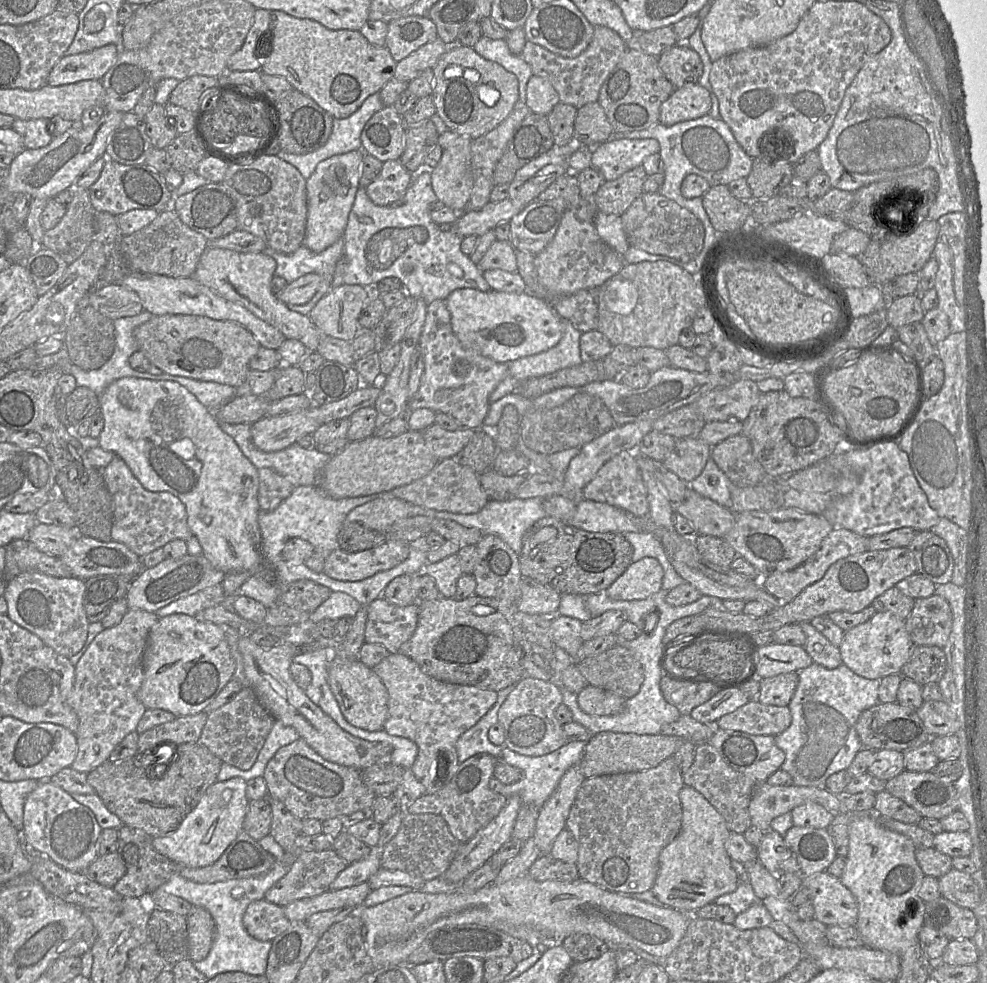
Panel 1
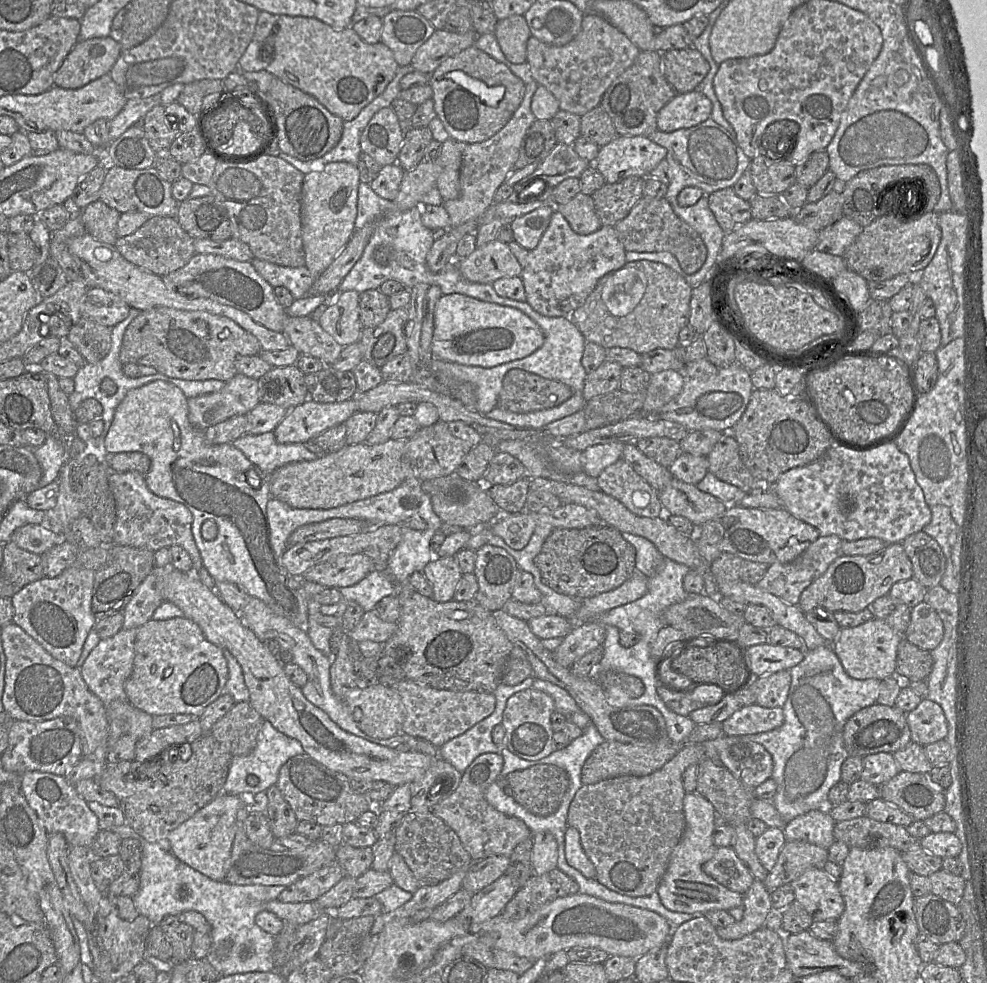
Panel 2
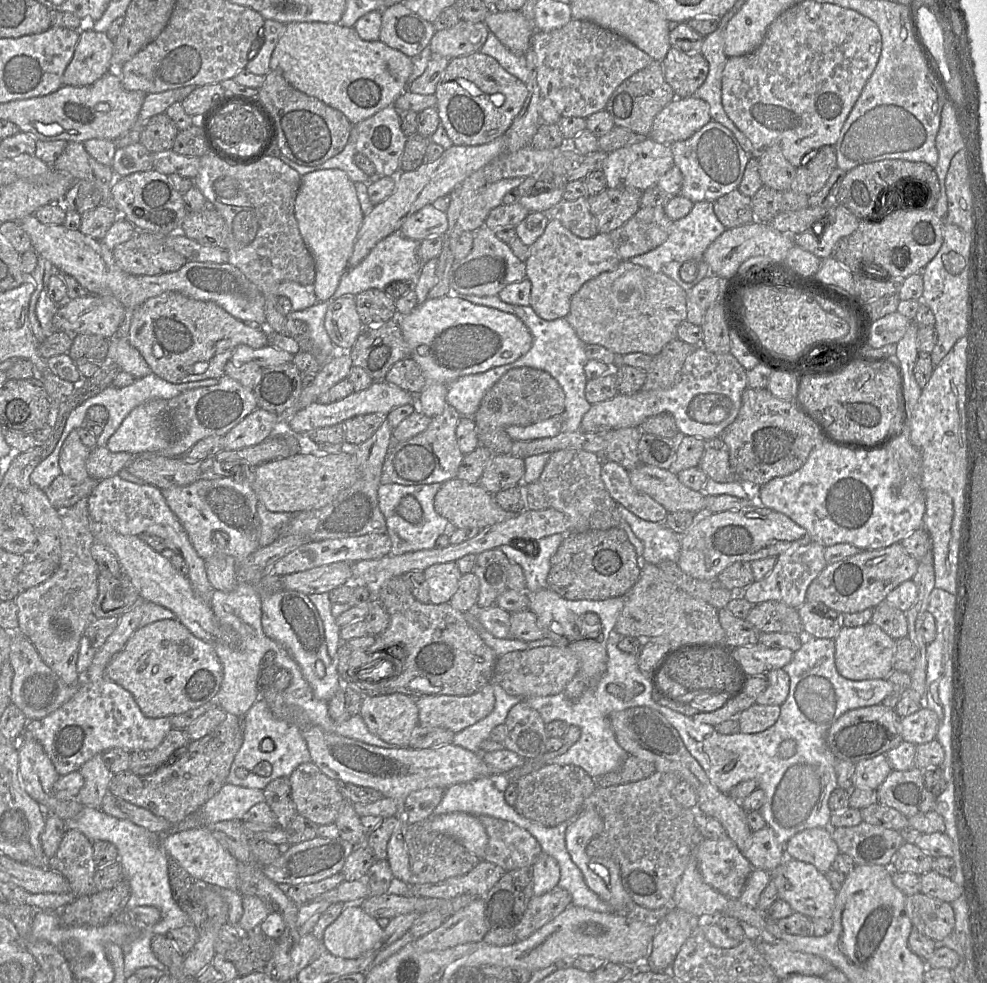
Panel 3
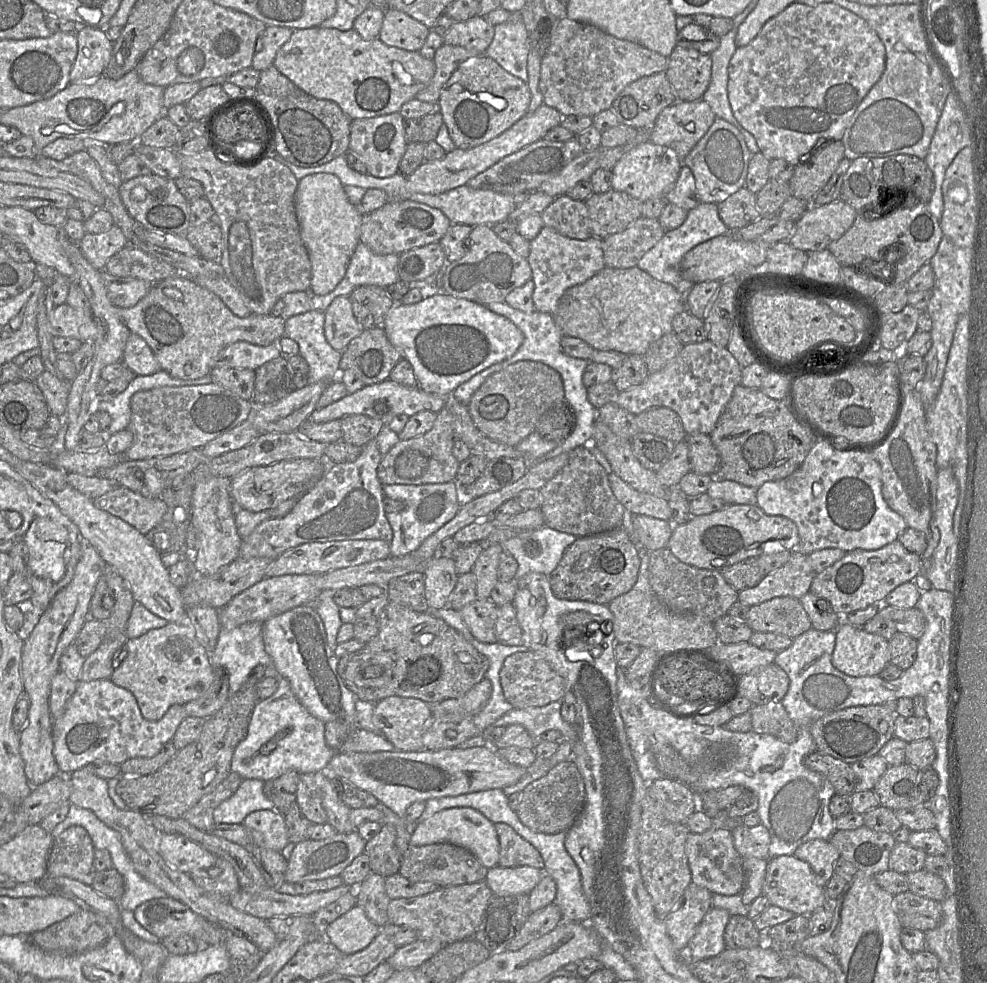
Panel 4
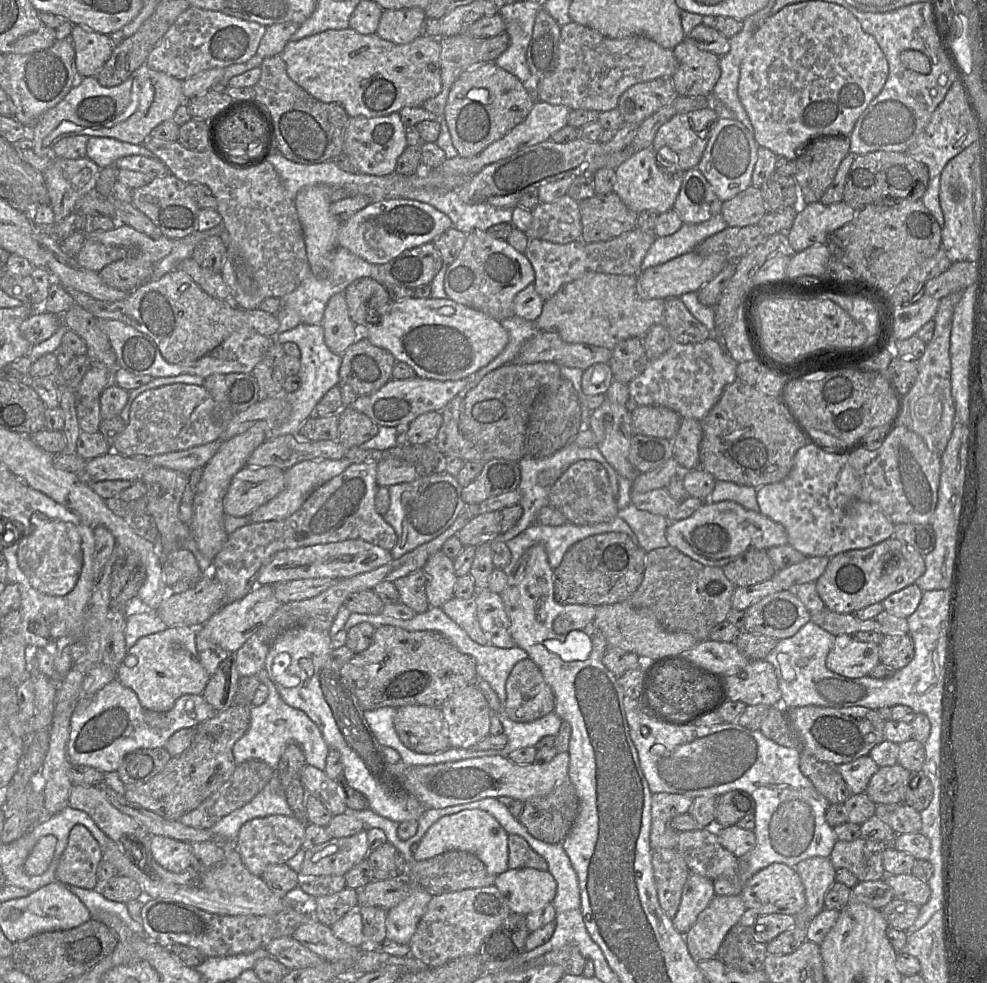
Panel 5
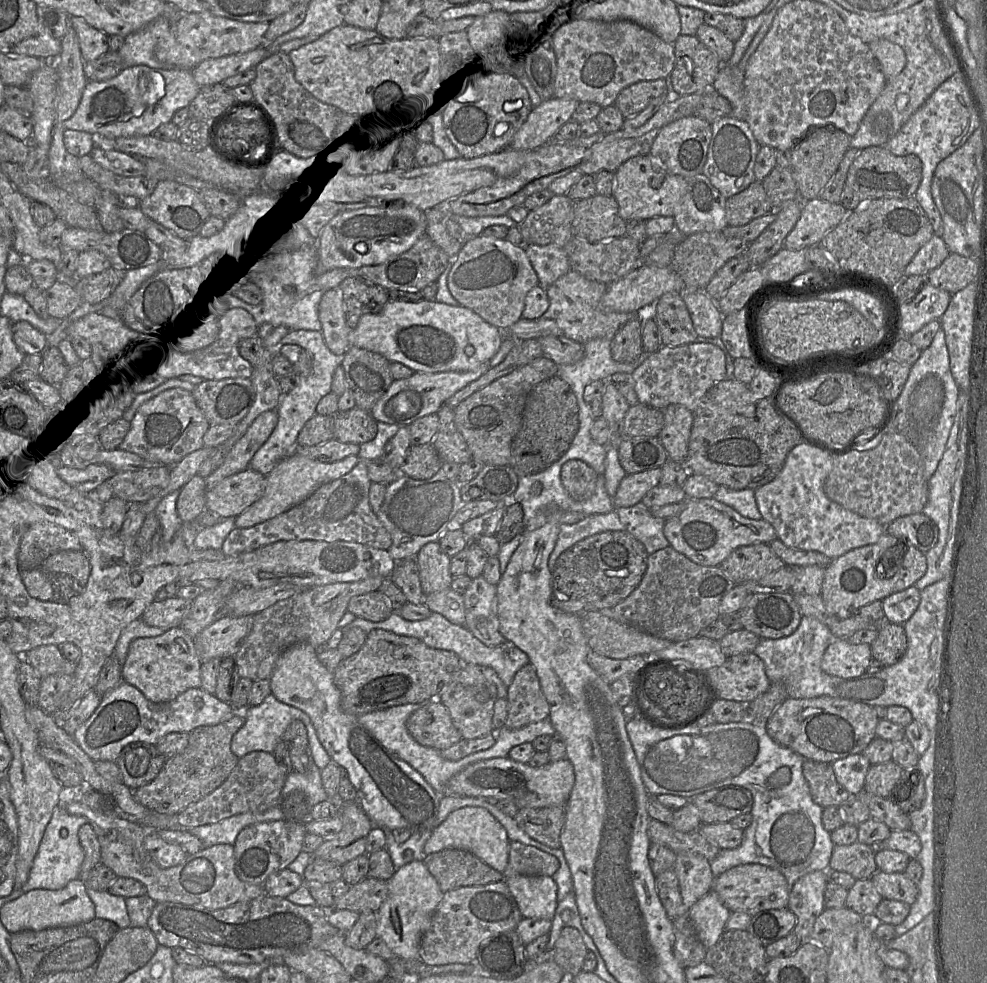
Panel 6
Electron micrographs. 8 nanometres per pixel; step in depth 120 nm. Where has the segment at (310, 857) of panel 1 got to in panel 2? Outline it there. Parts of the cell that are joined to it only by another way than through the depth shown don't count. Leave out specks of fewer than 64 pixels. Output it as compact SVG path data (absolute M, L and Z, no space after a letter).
M335 860L285 887L277 899L285 903L314 902L344 876L344 870Z

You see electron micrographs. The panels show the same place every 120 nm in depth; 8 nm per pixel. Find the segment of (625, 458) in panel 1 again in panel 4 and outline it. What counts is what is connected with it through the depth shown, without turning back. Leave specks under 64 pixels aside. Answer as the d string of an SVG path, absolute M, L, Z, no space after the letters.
M614 472L608 474L608 481L617 500L633 515L669 521L671 510L667 499L637 491Z

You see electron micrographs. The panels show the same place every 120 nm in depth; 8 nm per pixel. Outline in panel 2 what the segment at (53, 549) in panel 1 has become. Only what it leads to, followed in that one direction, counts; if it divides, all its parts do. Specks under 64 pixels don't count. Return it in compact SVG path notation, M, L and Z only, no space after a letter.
M27 524L17 528L10 541L28 552L42 555L55 546L61 538L44 524Z

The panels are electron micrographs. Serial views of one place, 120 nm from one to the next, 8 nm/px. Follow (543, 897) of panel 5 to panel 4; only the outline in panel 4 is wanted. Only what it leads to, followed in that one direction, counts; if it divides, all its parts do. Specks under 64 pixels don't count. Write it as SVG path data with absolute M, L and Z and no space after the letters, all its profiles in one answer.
M531 866L488 868L486 883L493 894L506 896L529 894L539 883L544 871Z

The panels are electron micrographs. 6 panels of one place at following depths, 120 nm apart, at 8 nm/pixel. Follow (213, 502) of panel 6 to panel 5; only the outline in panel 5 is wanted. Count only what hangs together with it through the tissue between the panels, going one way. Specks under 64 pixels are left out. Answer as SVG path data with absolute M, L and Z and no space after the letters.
M275 466L250 467L239 470L223 499L225 514L249 516L285 488L285 471Z

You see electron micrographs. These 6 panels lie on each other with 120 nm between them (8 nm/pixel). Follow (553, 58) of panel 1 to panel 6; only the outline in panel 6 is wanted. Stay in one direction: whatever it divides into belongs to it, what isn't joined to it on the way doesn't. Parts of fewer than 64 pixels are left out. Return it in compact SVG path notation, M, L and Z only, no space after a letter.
M633 22L611 24L573 24L558 37L558 75L555 98L594 102L602 107L615 105L618 94L627 86L646 80L668 79L676 61L673 43L667 43L655 32Z

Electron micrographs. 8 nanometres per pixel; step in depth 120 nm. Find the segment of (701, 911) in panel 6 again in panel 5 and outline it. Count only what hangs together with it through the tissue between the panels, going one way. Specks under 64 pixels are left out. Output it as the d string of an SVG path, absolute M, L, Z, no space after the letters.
M714 895L685 934L692 958L700 962L716 957L726 934L745 910L740 895Z

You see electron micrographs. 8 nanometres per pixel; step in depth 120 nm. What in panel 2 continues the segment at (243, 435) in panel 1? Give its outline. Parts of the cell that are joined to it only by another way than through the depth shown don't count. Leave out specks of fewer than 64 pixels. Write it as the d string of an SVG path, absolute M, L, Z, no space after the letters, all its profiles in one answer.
M273 432L244 434L232 444L268 476L289 463L312 461L319 457L310 452L303 443L278 443Z

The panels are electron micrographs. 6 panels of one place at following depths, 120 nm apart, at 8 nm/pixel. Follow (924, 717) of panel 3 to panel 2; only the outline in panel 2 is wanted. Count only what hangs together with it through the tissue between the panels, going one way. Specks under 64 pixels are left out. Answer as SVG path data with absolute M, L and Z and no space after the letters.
M922 699L906 718L914 743L926 746L947 736L947 720L940 705L934 701Z

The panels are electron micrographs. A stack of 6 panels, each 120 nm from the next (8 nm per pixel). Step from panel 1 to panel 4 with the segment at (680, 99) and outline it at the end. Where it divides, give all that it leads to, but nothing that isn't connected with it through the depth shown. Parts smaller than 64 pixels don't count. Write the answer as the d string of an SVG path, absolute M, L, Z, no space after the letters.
M703 100L676 101L664 108L650 129L650 141L673 149L683 160L716 116Z

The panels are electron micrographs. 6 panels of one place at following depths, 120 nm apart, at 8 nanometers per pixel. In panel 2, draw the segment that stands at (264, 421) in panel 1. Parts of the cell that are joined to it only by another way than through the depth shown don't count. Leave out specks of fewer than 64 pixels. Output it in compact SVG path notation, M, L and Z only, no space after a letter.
M308 398L292 408L273 433L280 444L305 444L322 432L345 423L357 412L358 405L353 398L335 403L319 403Z

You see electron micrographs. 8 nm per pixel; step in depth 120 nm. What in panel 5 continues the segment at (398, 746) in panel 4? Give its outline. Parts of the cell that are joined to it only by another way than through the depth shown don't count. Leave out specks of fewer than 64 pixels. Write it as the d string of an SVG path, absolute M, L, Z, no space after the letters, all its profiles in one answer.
M404 705L396 709L394 726L402 743L418 753L435 753L450 747L441 708Z

